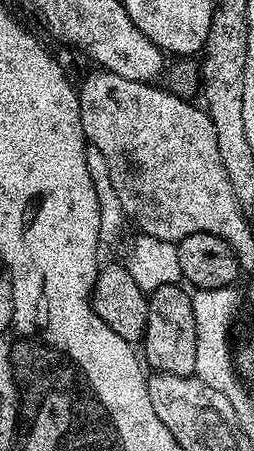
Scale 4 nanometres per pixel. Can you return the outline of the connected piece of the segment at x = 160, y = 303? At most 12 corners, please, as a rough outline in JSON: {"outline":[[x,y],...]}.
{"outline":[[188,288],[150,292],[141,355],[165,375],[194,376],[197,320]]}

